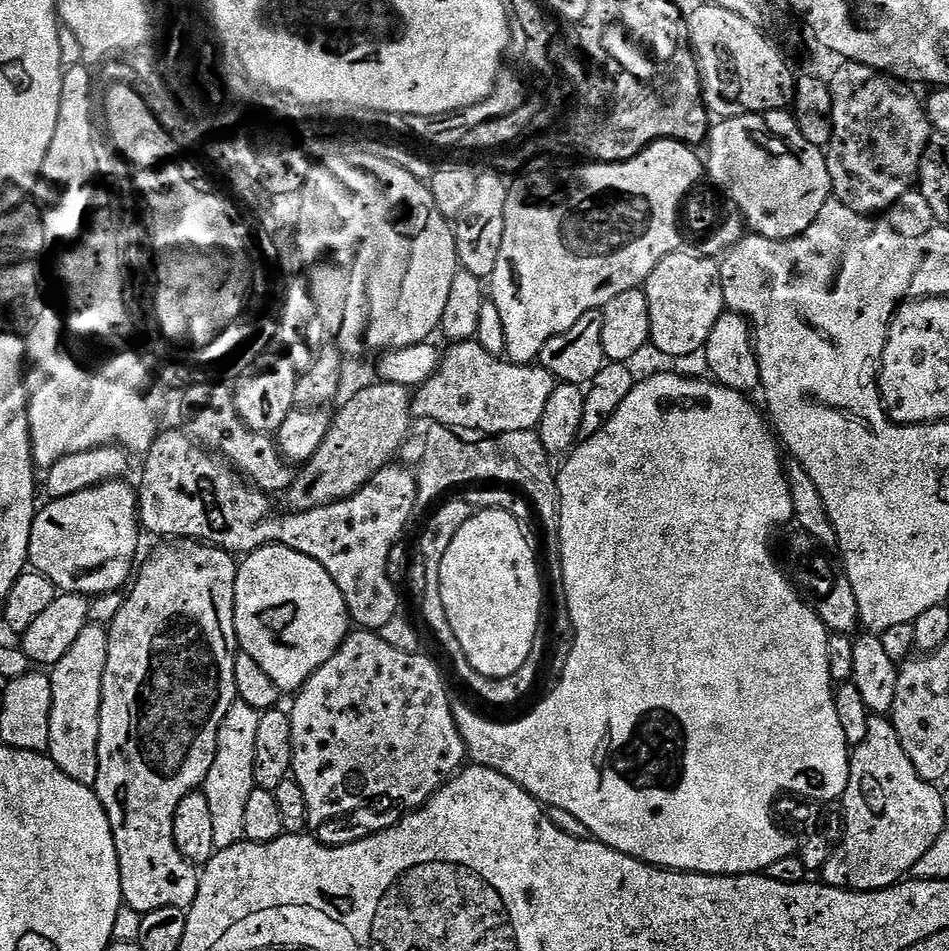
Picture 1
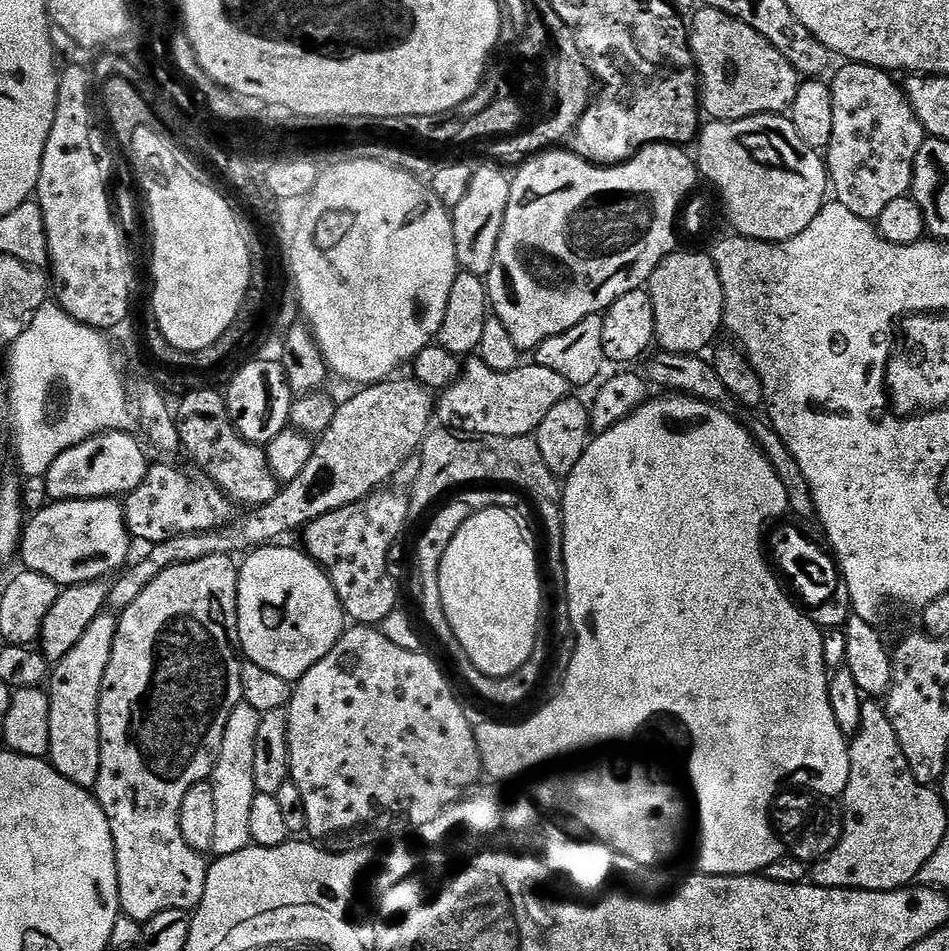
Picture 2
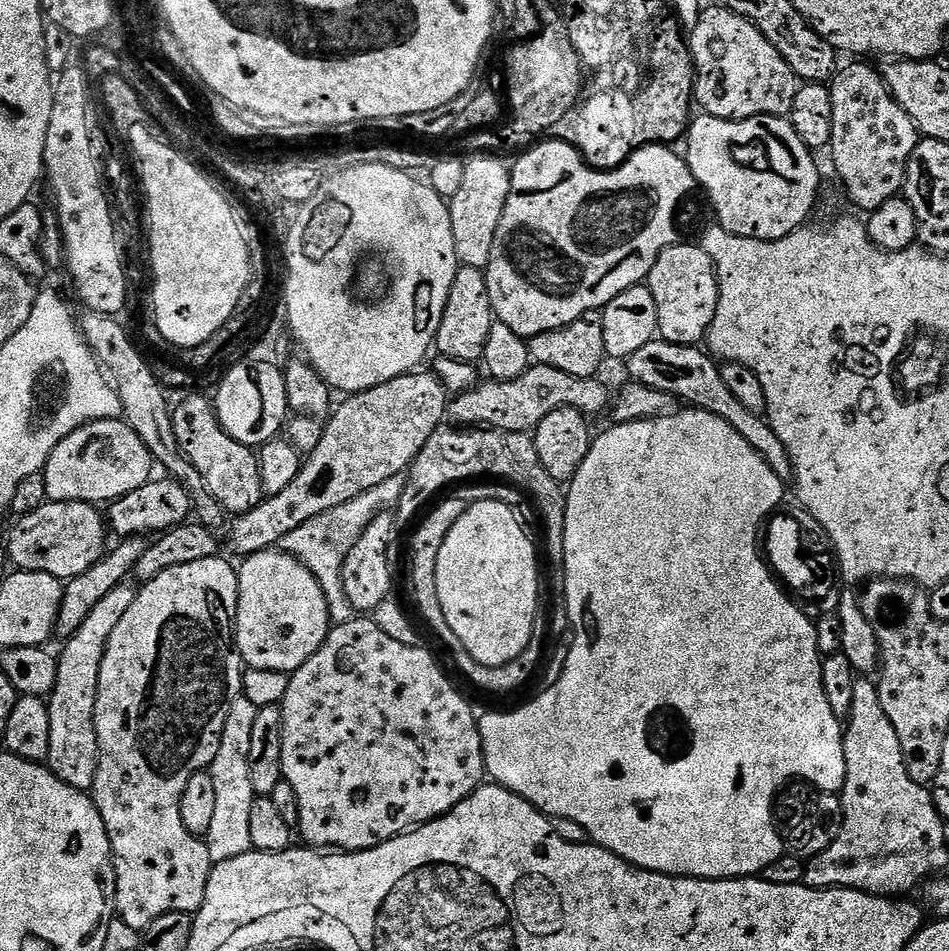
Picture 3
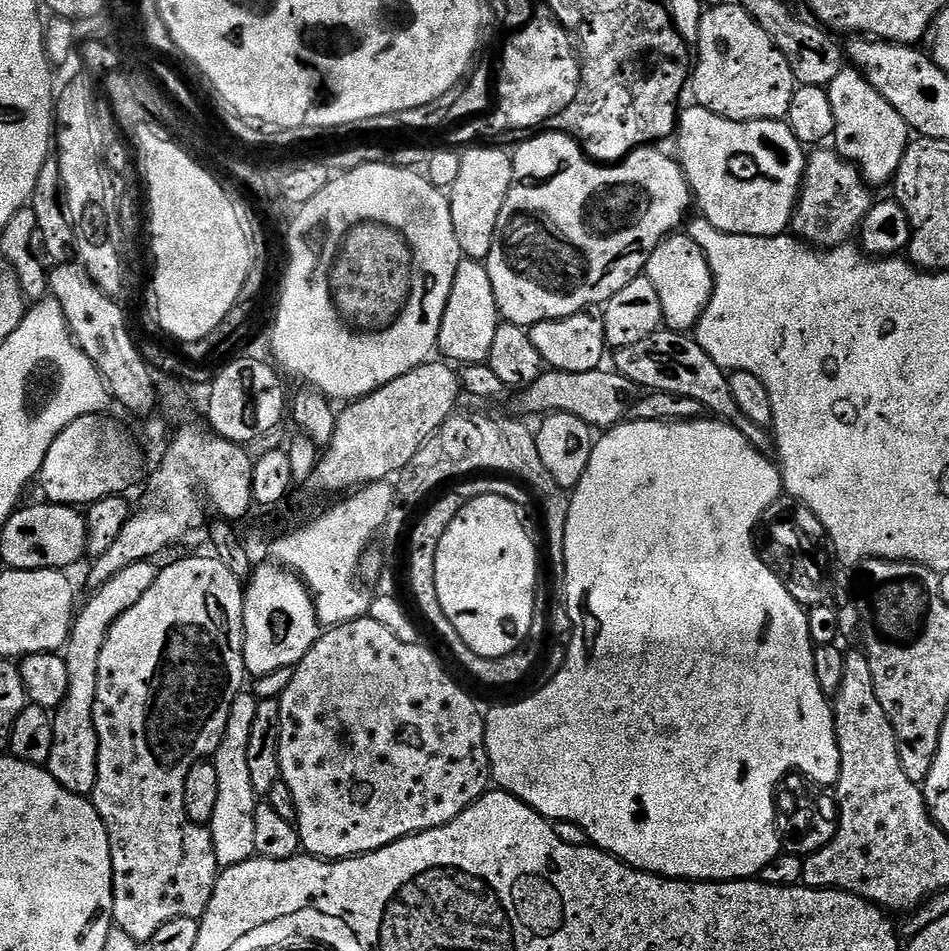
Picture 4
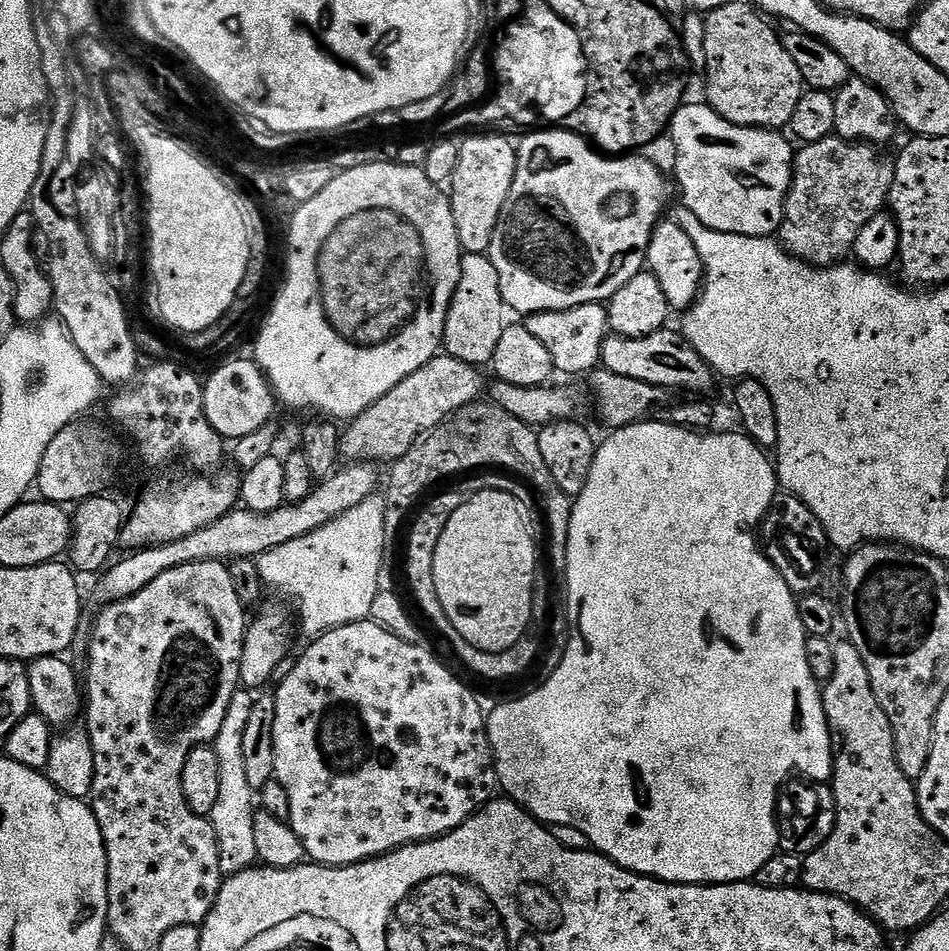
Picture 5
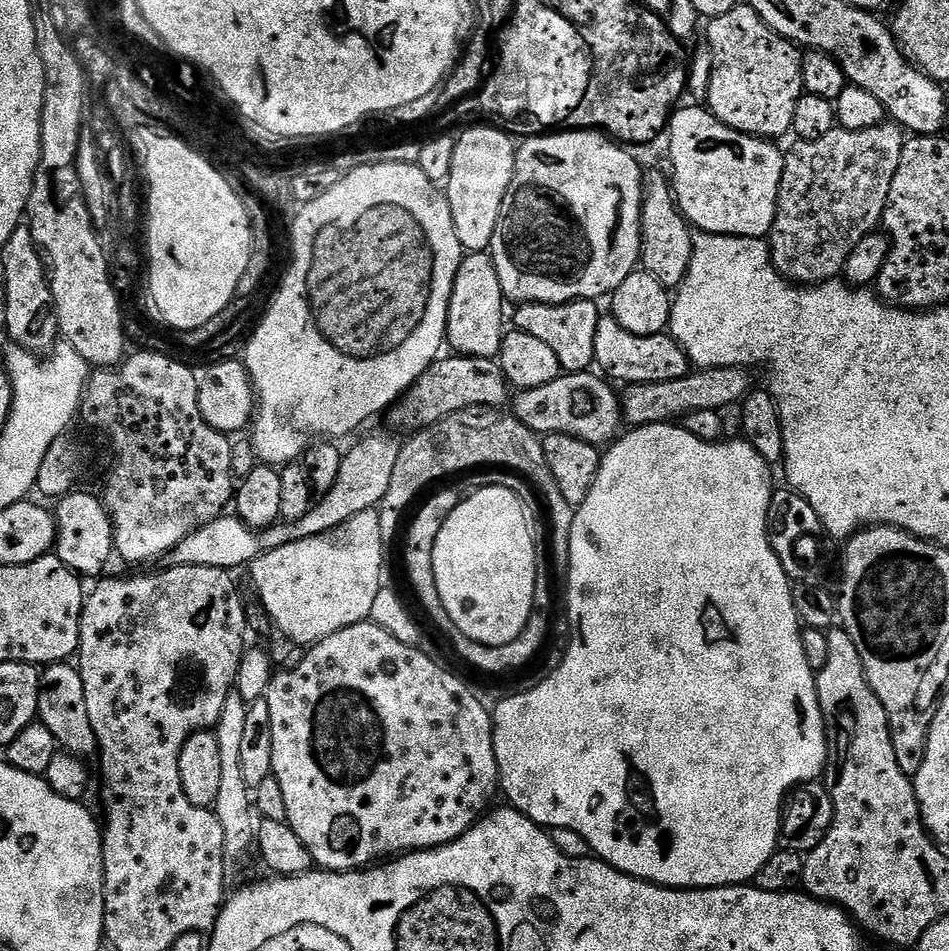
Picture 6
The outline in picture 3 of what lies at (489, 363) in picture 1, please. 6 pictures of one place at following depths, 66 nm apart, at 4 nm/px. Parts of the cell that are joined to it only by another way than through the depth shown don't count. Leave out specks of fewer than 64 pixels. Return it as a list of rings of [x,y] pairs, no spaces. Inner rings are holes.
[[[532,364],[513,380],[488,378],[469,392],[453,395],[446,416],[456,426],[483,426],[496,428],[500,432],[531,433],[542,422],[542,418],[546,418],[546,414],[551,414],[553,410],[573,408],[589,418],[595,418],[609,404],[608,388],[600,378],[574,378],[574,374],[554,370],[554,366]]]

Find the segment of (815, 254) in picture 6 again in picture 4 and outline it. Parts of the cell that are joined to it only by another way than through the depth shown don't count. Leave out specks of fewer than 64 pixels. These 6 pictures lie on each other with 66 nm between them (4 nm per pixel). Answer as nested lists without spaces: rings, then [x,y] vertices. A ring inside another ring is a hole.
[[[816,150],[816,152],[807,157],[806,163],[804,165],[804,184],[800,187],[800,198],[796,201],[796,212],[792,215],[792,223],[790,225],[791,231],[795,233],[799,239],[803,240],[805,244],[811,244],[813,246],[819,246],[824,250],[831,250],[836,248],[842,243],[851,241],[853,237],[857,235],[860,223],[866,218],[866,214],[870,211],[874,203],[874,195],[872,196],[873,189],[868,183],[864,181],[864,176],[860,171],[854,167],[848,160],[843,160],[840,157],[840,153],[835,150],[829,150],[829,152],[820,152],[824,150]]]

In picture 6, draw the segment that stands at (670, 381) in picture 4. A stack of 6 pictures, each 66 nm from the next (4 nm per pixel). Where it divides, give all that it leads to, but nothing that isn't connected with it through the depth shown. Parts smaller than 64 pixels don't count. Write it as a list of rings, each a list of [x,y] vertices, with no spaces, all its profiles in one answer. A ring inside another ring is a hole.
[[[610,314],[601,315],[598,322],[598,334],[594,336],[595,367],[609,381],[621,380],[624,386],[630,384],[649,384],[650,382],[670,382],[690,371],[688,355],[682,346],[671,335],[639,336],[630,334],[618,326],[618,322]]]

